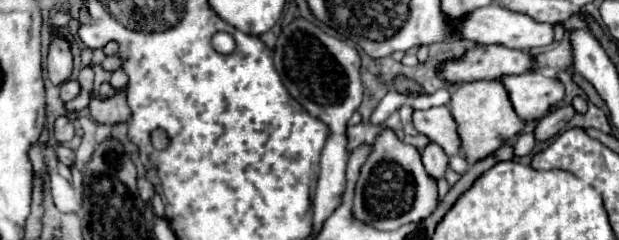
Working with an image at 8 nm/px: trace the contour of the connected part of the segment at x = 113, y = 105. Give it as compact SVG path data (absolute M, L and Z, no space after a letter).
M126 89L116 91L116 95L110 99L90 97L88 109L98 123L122 123L132 119L132 111L126 103Z

